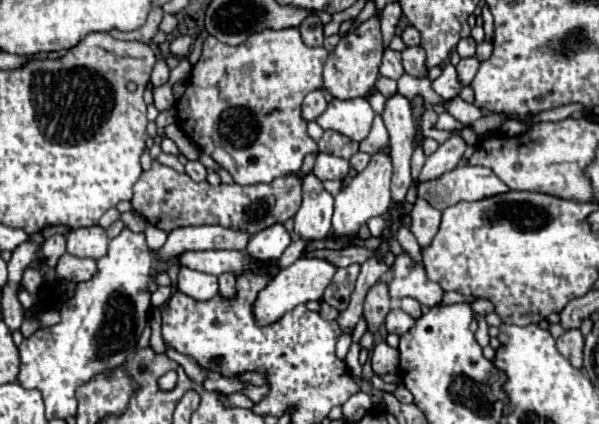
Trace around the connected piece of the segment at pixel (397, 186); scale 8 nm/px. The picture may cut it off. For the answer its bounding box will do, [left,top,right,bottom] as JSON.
[382,95,414,201]

